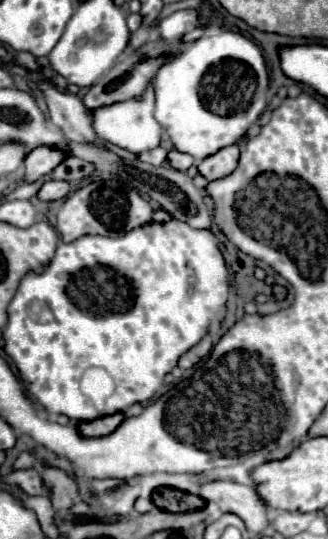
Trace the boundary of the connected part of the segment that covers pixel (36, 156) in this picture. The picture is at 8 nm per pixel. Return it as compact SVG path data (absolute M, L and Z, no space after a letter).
M39 146L31 150L25 158L25 182L35 182L43 176L47 176L55 166L59 166L69 154L59 148L51 146Z

